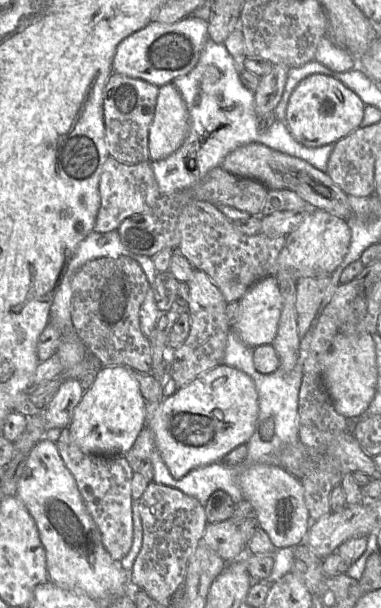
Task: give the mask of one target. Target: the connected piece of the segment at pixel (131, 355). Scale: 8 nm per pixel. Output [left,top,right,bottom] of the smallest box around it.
[71,257,152,373]

